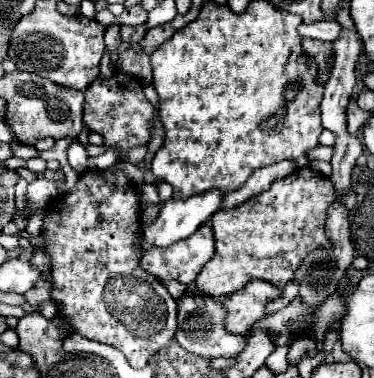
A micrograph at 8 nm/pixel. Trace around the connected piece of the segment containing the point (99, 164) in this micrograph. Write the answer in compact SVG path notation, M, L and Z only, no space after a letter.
M113 149L107 150L103 155L92 157L93 170L105 170L111 168L117 160L117 156Z

